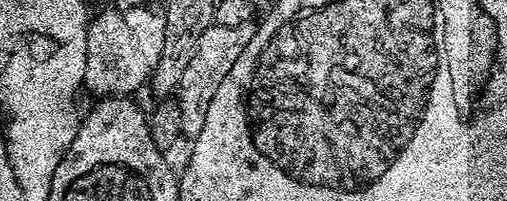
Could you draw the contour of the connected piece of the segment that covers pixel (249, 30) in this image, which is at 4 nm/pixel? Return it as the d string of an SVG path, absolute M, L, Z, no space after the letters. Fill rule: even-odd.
M213 24L202 32L198 40L198 48L194 52L194 60L190 60L190 68L182 72L180 85L176 87L174 94L182 108L182 128L189 139L196 138L198 132L202 132L202 124L206 124L206 108L211 98L218 92L222 80L226 80L226 72L234 68L238 56L250 44L250 40L256 34L256 26L252 24L238 27L224 27Z

